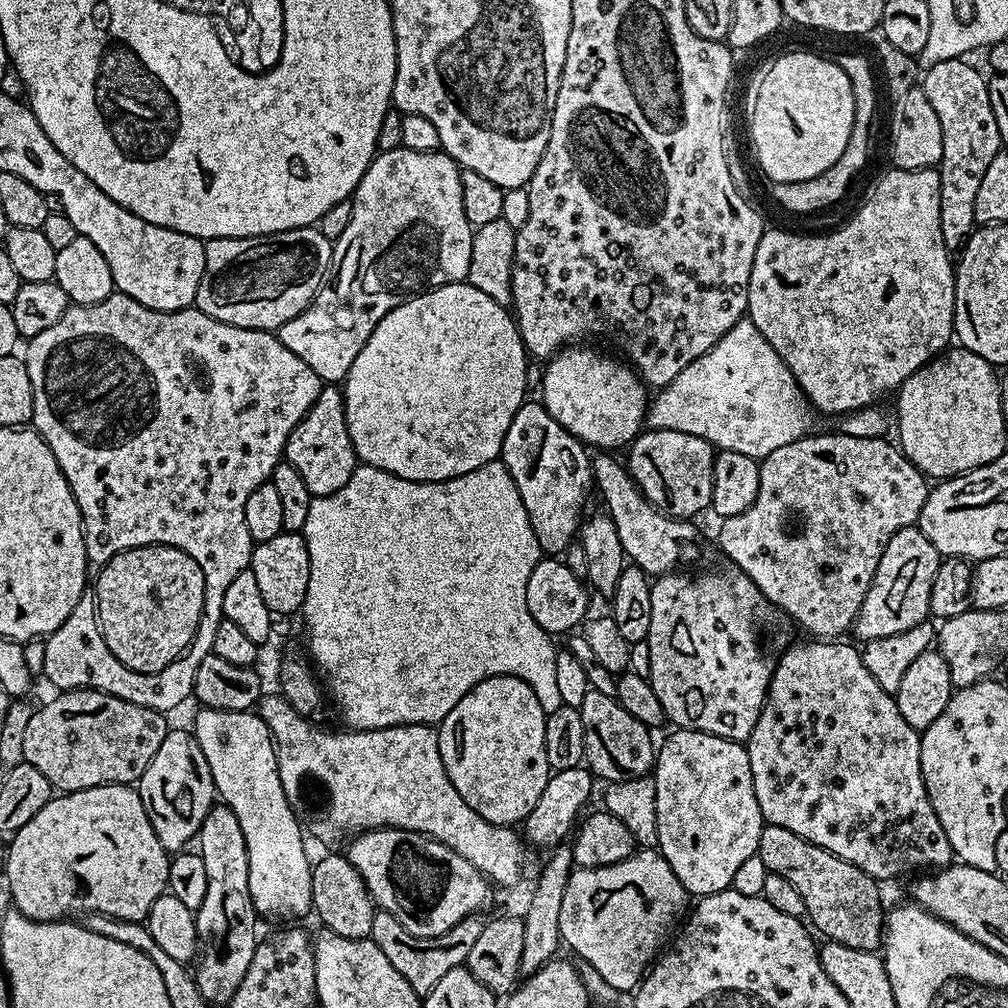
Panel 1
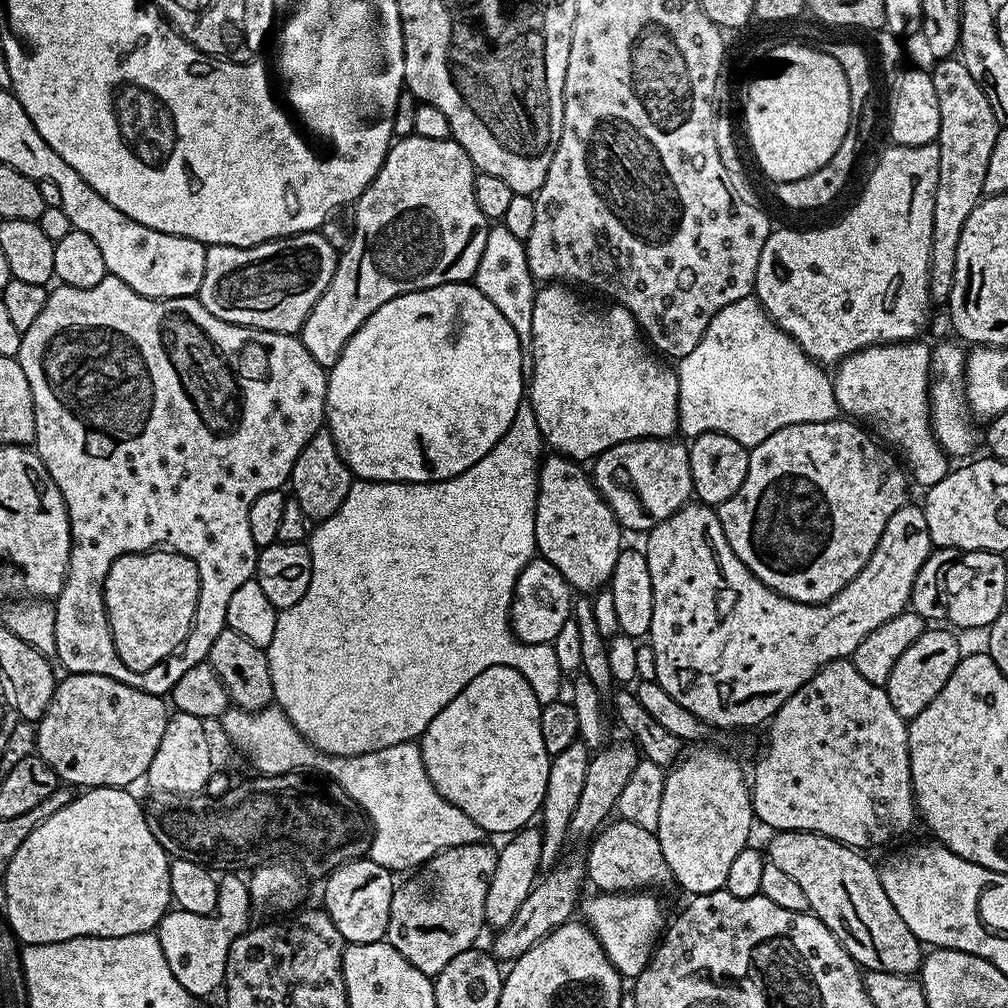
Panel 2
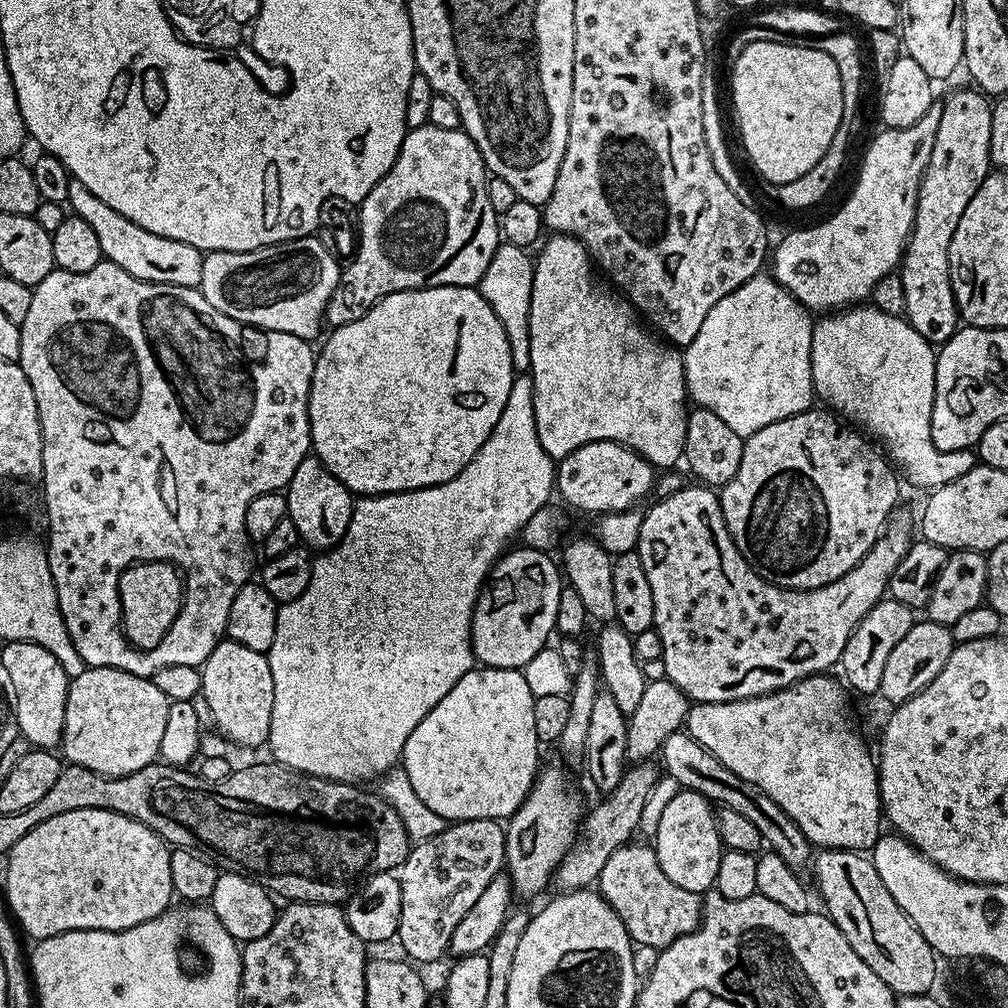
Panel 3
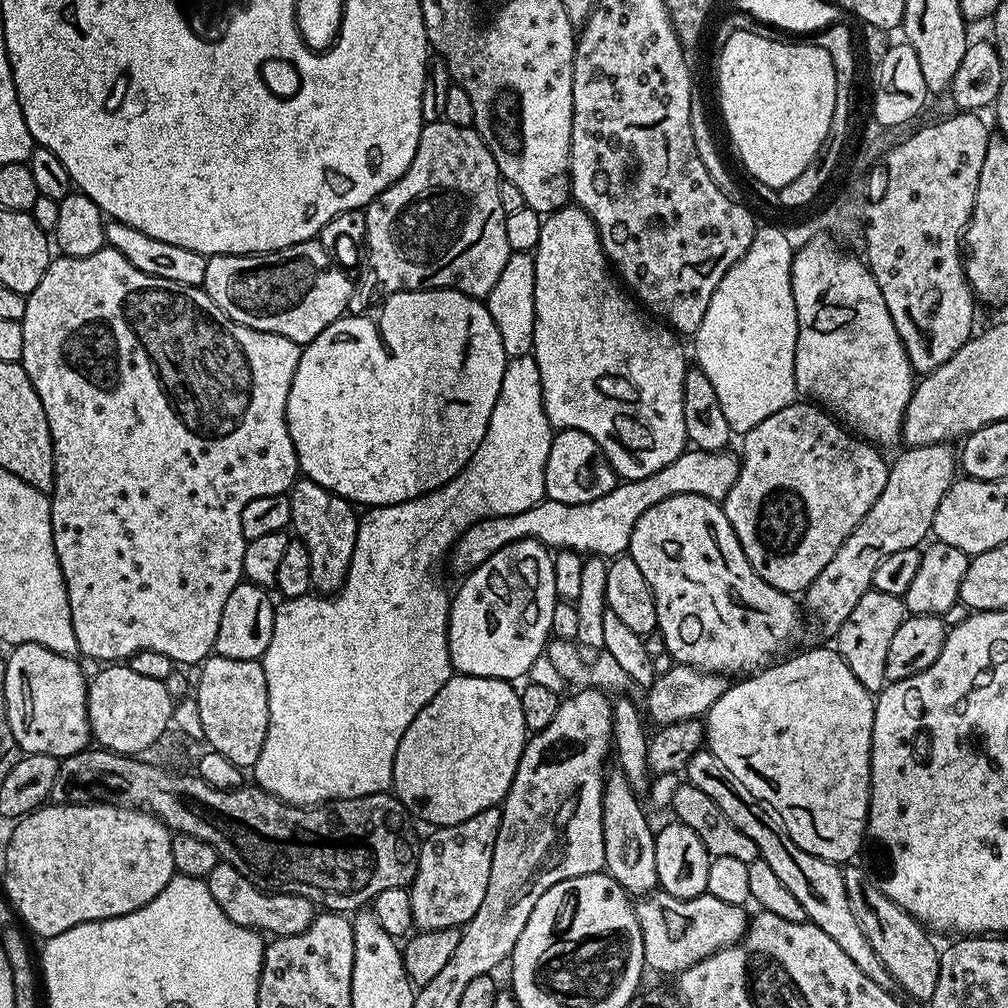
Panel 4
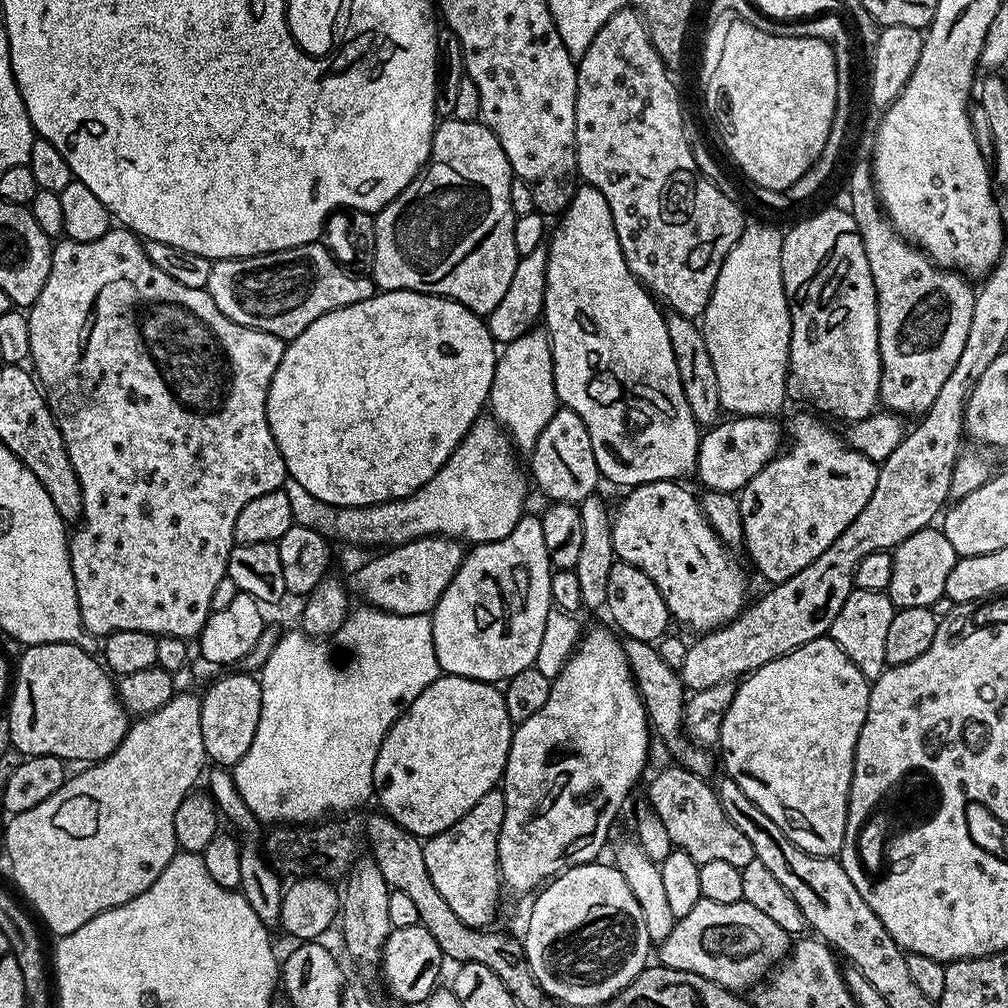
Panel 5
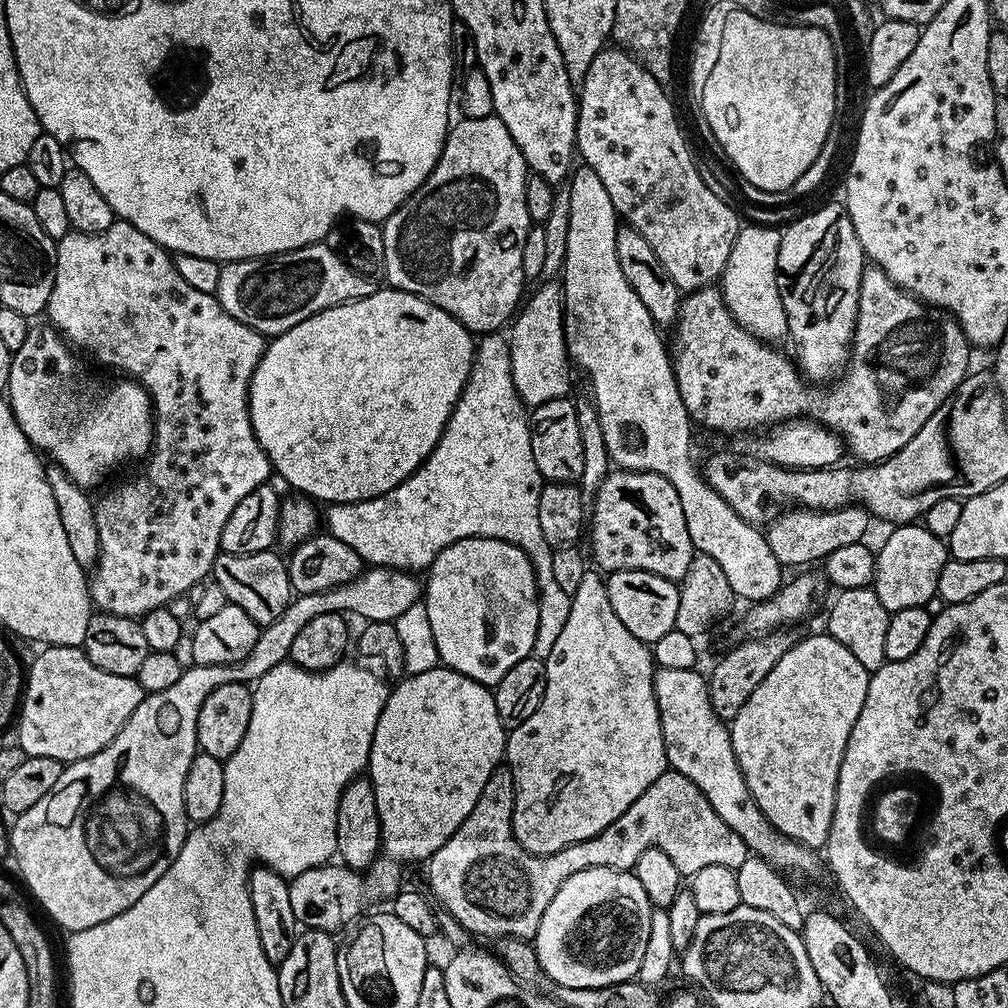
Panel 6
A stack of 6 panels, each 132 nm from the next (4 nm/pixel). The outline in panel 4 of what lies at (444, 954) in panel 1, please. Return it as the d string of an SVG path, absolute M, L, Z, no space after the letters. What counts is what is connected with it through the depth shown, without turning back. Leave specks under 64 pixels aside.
M499 807L487 808L466 822L446 824L420 845L418 870L412 879L412 923L417 929L433 932L439 928L460 928L467 924L482 898L486 898L486 882L490 882L490 862L494 854L494 842L500 829Z

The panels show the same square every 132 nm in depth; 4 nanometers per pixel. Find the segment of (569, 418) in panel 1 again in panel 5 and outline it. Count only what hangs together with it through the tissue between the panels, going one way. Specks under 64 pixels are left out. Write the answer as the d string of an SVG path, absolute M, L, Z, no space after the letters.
M581 183L556 222L556 229L553 232L551 229L546 244L548 261L542 320L552 343L557 401L582 418L590 434L590 446L594 446L598 470L607 483L609 480L612 484L635 486L659 480L683 481L683 476L695 469L702 432L686 402L686 394L682 394L665 313L660 313L661 305L636 279L630 266L626 266L614 230L610 202L602 198L602 190Z

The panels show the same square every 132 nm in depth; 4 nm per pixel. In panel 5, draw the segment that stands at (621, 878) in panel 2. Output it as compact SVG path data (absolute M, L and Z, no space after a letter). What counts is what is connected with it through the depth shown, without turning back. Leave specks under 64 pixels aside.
M701 898L690 910L690 914L679 917L675 921L669 936L658 944L660 950L659 963L665 968L671 968L674 972L689 972L698 974L707 980L713 980L721 988L731 988L733 990L751 989L761 983L779 965L780 961L788 955L790 951L790 937L782 930L762 910L755 906L750 906L744 899L738 902L710 902Z

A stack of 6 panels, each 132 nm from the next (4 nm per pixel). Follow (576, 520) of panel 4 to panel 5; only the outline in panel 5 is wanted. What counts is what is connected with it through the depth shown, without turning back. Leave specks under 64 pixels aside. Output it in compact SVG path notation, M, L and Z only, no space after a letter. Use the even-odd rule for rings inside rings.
M738 416L735 418L724 418L711 425L700 437L700 455L696 457L695 475L700 475L703 486L710 492L727 492L729 494L739 493L745 488L770 461L776 459L781 451L780 436L782 440L782 428L775 424L775 419L766 416ZM423 536L405 544L397 544L368 560L352 576L351 587L365 605L394 612L399 616L426 616L436 609L446 586L458 574L466 555L459 540L446 536Z

